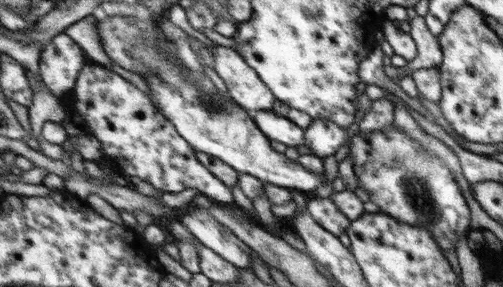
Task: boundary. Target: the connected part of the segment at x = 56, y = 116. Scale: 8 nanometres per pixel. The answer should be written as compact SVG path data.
M42 84L40 90L33 92L32 104L29 108L29 120L32 132L28 134L36 138L41 134L41 128L45 122L61 123L66 119L66 110L62 99L50 93L50 90Z

